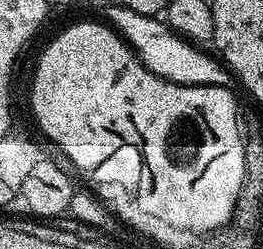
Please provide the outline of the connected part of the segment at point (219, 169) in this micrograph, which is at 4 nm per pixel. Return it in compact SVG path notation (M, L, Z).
M104 21L100 22L77 22L74 26L69 26L66 30L61 30L49 43L45 46L45 51L37 58L37 67L33 70L33 118L37 121L37 126L50 138L51 141L57 145L56 149L60 153L67 155L76 166L90 166L95 168L97 162L102 162L105 154L113 154L113 146L129 146L135 138L145 138L145 210L161 210L161 218L177 218L177 226L194 226L195 228L204 228L205 226L214 226L218 220L226 220L229 216L229 210L232 209L233 198L236 198L235 187L241 186L241 167L242 167L242 153L240 139L243 137L239 130L239 124L236 123L237 110L239 101L235 95L232 94L232 89L229 86L181 86L179 83L169 82L167 79L160 78L159 75L152 74L148 68L140 61L137 55L133 52L128 42L118 34L113 26L106 24Z

